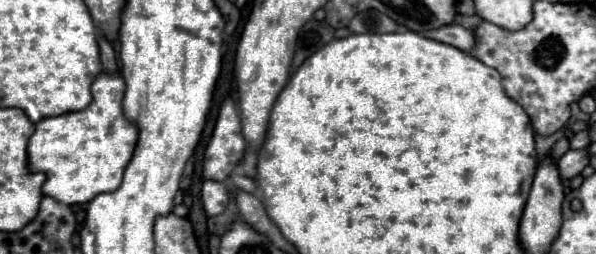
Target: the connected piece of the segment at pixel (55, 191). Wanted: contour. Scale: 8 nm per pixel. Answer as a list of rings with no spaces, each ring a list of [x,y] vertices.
[[[101,73],[95,79],[95,83],[92,83],[91,92],[91,105],[85,107],[83,111],[73,111],[73,113],[41,119],[35,125],[35,133],[31,135],[29,147],[27,147],[29,171],[45,173],[47,177],[43,183],[43,195],[53,197],[55,201],[61,201],[65,205],[83,205],[101,193],[111,193],[113,189],[117,189],[121,185],[125,165],[129,163],[129,157],[133,155],[133,149],[137,143],[137,127],[125,119],[123,107],[121,107],[121,101],[125,95],[123,77]]]

